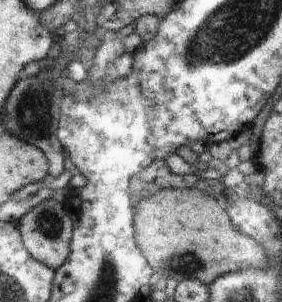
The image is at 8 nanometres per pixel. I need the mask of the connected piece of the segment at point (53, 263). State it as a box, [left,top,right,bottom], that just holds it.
[16,196,73,271]

